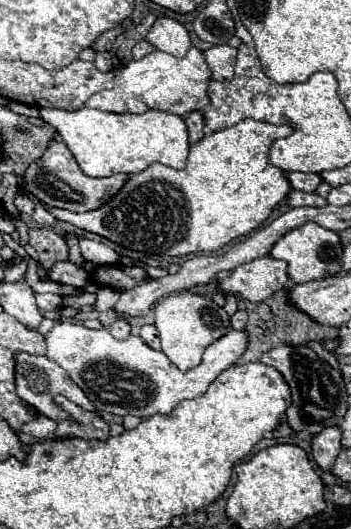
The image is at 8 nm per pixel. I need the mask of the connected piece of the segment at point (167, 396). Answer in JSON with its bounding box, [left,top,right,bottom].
[45,324,247,418]

